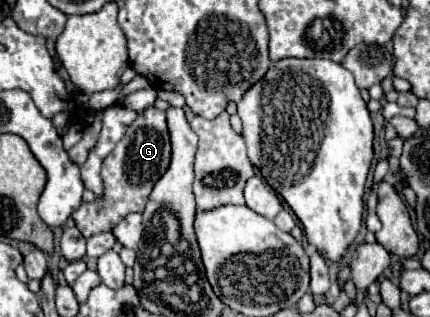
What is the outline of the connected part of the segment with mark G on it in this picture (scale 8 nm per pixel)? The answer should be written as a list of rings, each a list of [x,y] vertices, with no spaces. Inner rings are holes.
[[[149,106],[137,114],[133,124],[127,128],[125,136],[115,146],[115,150],[105,158],[101,168],[103,196],[97,196],[93,202],[83,202],[71,214],[81,234],[89,238],[101,232],[111,232],[127,214],[143,212],[155,182],[169,168],[169,162],[171,162],[171,140],[165,112],[157,110],[155,106]]]

